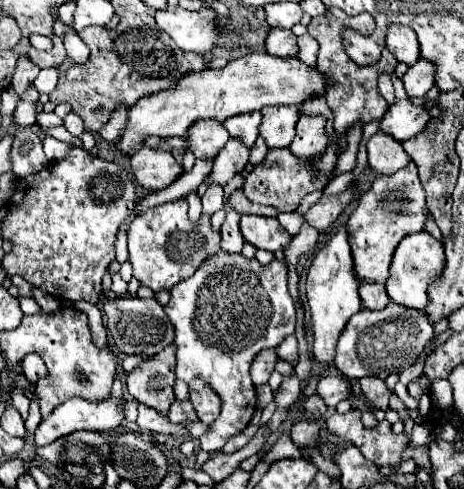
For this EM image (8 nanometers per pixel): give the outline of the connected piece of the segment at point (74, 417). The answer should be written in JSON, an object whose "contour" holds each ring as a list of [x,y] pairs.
{"contour":[[[115,378],[111,400],[105,400],[105,402],[87,402],[83,398],[71,398],[71,400],[59,404],[37,426],[37,430],[35,430],[35,444],[37,446],[47,446],[53,440],[63,438],[63,436],[67,436],[71,432],[77,432],[77,430],[97,430],[97,432],[111,432],[111,430],[115,430],[121,424],[121,420],[123,420],[123,412],[119,412],[119,400],[121,400],[121,396],[123,396],[123,382],[121,382],[121,378]]]}

